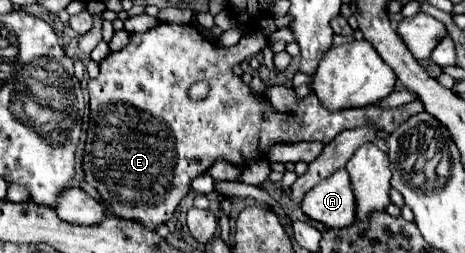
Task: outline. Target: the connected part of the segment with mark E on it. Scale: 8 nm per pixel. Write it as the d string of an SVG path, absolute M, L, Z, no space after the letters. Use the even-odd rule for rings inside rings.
M159 22L155 28L143 34L131 34L131 40L119 52L111 52L99 66L101 72L95 80L89 80L89 130L85 140L83 154L83 170L85 180L99 190L109 206L105 210L109 216L121 218L137 218L149 228L157 228L165 224L179 200L191 190L191 180L203 172L207 172L215 160L227 160L237 168L247 168L261 158L267 158L269 150L275 144L297 144L297 142L321 142L329 144L339 132L349 128L359 128L365 122L377 124L377 128L385 132L393 132L397 124L409 120L409 116L423 110L421 100L413 100L401 108L349 108L331 112L323 108L319 98L311 92L305 98L297 98L295 110L279 112L271 106L265 94L251 92L249 84L245 84L239 76L233 74L231 66L239 64L261 52L267 46L267 38L255 30L245 34L239 44L229 48L219 48L211 44L203 34L199 34L191 24L167 24ZM205 80L209 84L209 94L203 100L193 100L189 96L191 84Z

